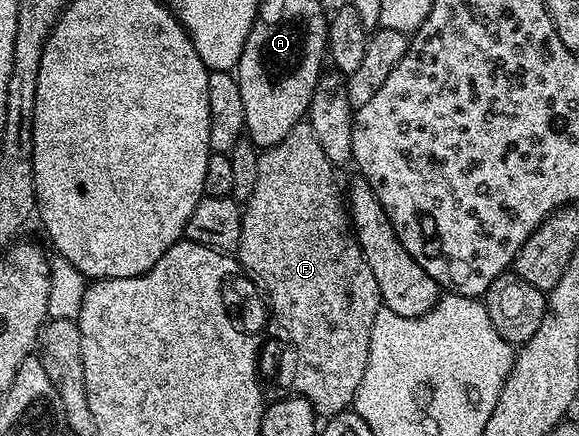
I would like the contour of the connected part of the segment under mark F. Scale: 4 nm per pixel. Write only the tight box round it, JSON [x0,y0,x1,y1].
[236,122,383,418]

